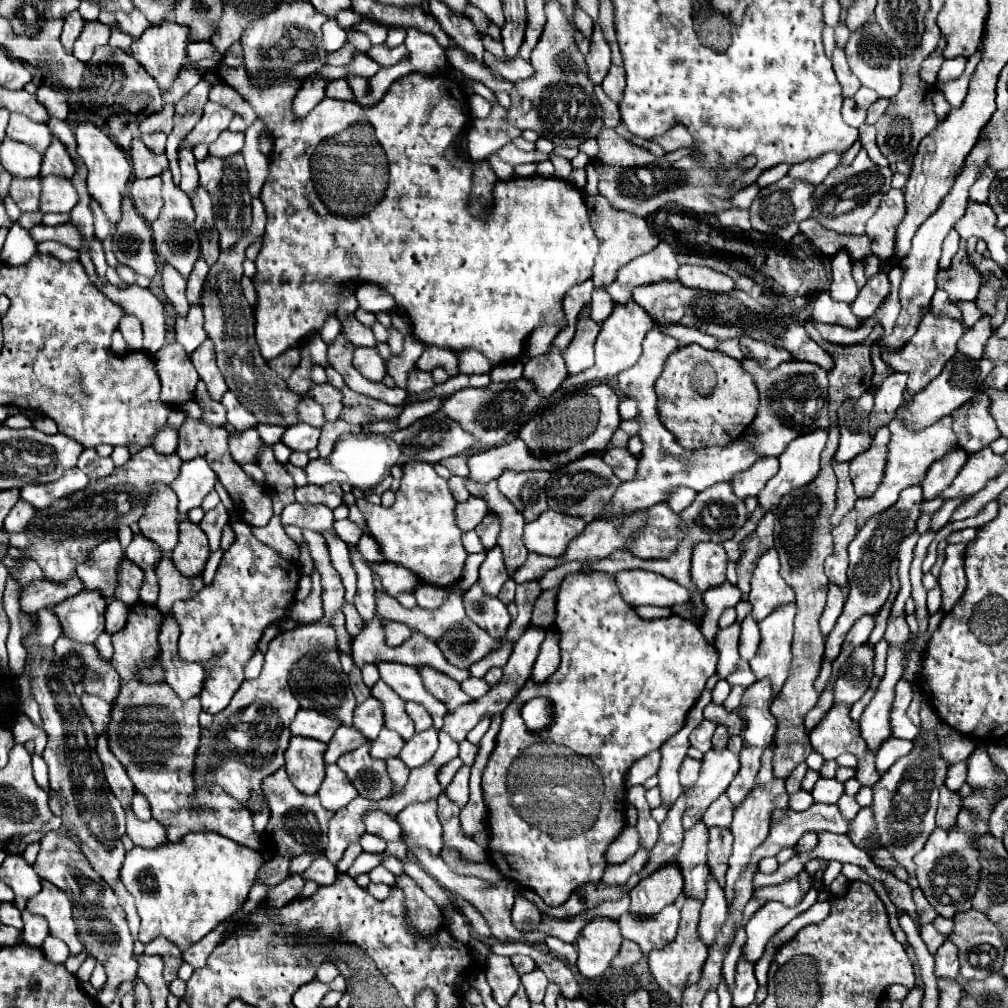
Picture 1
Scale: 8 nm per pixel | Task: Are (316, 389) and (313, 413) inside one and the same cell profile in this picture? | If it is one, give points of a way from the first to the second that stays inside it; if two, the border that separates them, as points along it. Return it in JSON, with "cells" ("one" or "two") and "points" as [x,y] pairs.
{"cells":"two","points":[[312,397],[324,408],[326,421]]}

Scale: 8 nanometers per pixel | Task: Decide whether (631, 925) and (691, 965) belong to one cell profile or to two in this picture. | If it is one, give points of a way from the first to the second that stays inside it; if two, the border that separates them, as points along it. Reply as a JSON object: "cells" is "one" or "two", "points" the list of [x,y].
{"cells":"two","points":[[646,956],[653,950],[666,948],[673,942],[675,936],[677,936],[681,921],[680,911]]}

